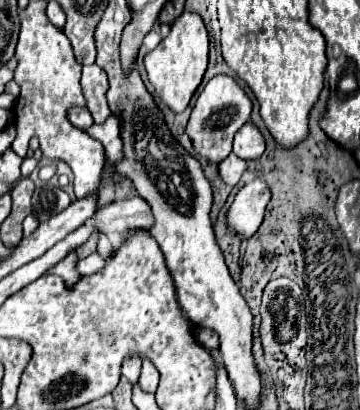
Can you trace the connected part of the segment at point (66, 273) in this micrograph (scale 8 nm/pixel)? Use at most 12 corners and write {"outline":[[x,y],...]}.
{"outline":[[75,249],[67,253],[47,273],[61,275],[67,283],[75,283],[79,273],[75,271]]}

